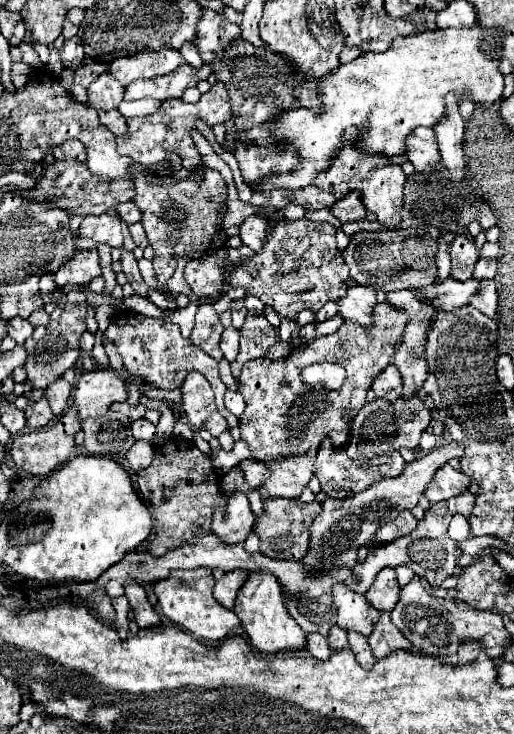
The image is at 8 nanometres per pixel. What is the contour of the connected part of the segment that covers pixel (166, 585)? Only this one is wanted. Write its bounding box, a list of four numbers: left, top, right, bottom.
[153,568,241,642]

